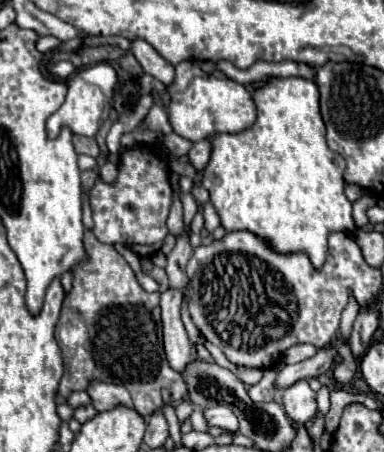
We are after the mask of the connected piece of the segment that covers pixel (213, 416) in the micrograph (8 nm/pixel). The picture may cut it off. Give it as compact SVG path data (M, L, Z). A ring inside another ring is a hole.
M216 404L210 410L204 410L204 418L208 422L208 426L220 426L226 430L238 430L238 420L232 412L230 406L226 404Z

